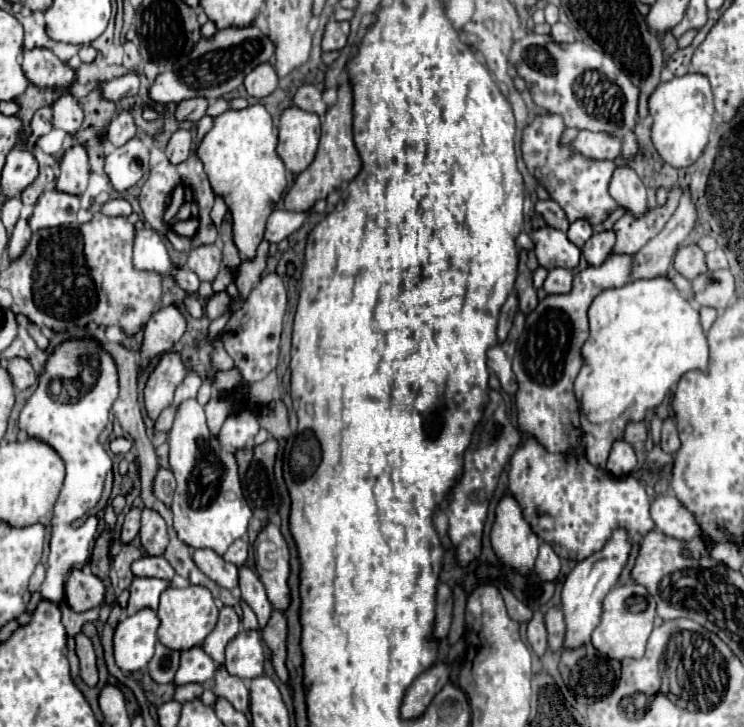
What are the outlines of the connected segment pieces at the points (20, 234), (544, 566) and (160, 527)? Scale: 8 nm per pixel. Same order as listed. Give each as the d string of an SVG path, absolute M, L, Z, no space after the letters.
M18 223L18 227L14 227L12 235L10 235L10 245L8 245L8 259L18 259L22 255L22 251L26 249L26 245L30 243L32 231L28 229L28 223L24 227L24 223Z
M540 543L540 553L534 563L534 571L542 581L554 581L558 577L561 569L559 556L554 553L554 549L548 543Z
M142 511L142 527L140 527L140 543L148 555L162 555L168 545L168 533L164 519L152 511Z

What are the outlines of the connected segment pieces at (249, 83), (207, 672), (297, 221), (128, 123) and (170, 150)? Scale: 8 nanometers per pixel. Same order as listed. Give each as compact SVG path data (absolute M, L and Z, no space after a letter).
M262 63L246 75L244 87L252 97L268 97L278 87L278 75L270 63Z
M192 647L186 649L182 653L180 659L180 669L176 673L174 683L176 685L186 685L186 683L206 683L214 677L216 665L210 659L210 655L206 655L206 651L202 647Z
M276 209L276 211L272 211L272 215L268 217L264 239L266 239L268 243L280 243L280 241L286 239L290 233L294 233L302 223L304 223L304 215L302 215L302 213Z
M122 111L122 113L118 113L118 115L110 121L106 139L108 139L114 147L120 147L120 145L124 145L126 141L130 141L134 135L136 135L136 127L134 127L132 115L130 115L128 111Z
M178 129L176 133L172 133L170 141L168 141L168 147L166 147L166 155L170 159L172 165L180 165L188 159L190 155L190 131L186 129Z

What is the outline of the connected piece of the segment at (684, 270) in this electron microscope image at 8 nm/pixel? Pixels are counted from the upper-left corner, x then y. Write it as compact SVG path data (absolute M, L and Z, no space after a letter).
M688 245L680 247L674 259L674 269L684 275L686 279L694 279L702 273L708 271L706 261L704 261L704 251L698 245Z

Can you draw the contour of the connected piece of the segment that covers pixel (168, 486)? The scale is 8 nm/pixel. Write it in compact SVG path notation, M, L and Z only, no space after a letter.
M160 467L158 473L156 473L156 477L154 477L154 481L152 481L152 491L154 491L154 495L156 495L166 507L170 507L174 489L176 489L176 481L174 481L172 471Z

